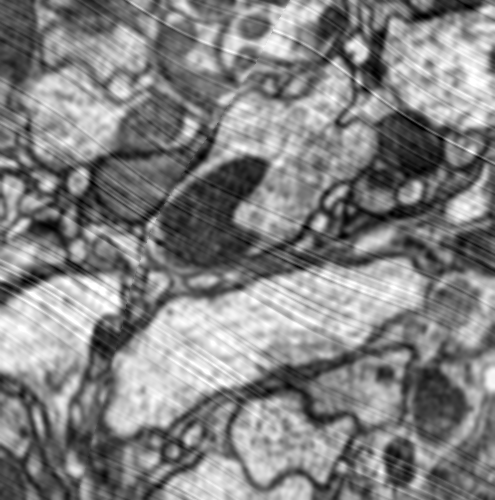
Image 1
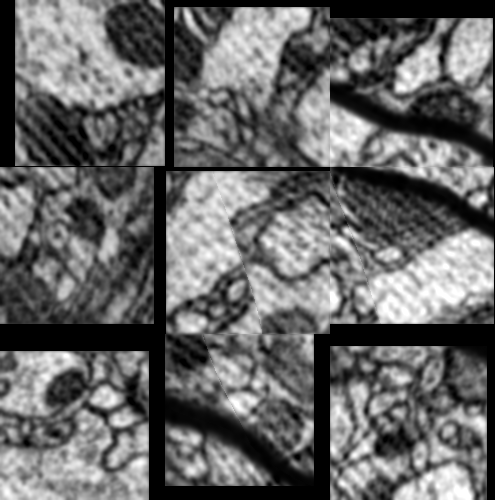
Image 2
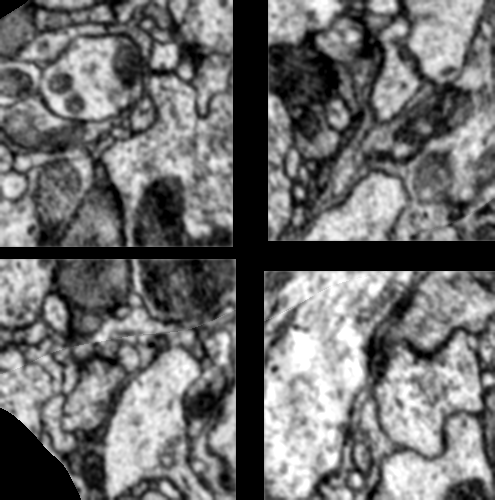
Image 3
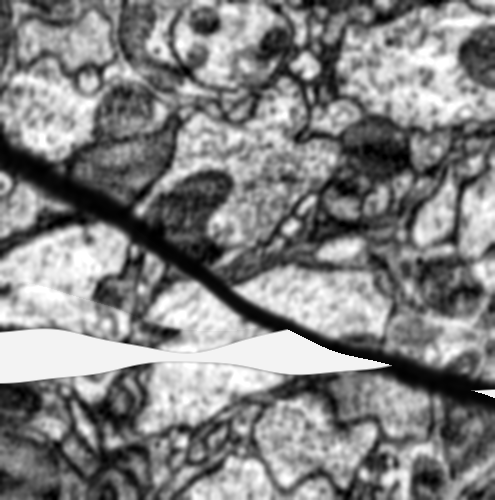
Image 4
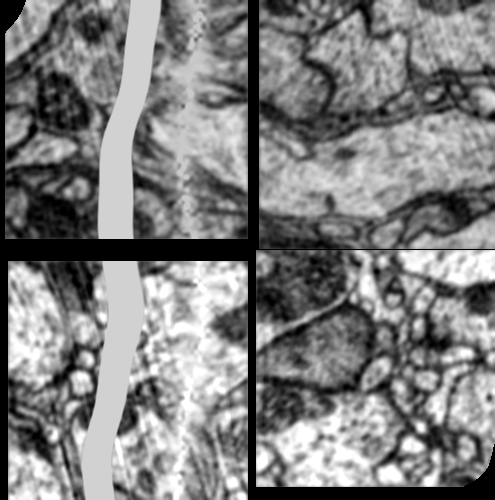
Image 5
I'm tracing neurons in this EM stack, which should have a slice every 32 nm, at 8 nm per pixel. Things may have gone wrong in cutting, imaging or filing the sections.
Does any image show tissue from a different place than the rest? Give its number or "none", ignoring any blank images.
none

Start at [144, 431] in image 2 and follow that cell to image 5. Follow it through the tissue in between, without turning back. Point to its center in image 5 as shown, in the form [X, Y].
[84, 329]

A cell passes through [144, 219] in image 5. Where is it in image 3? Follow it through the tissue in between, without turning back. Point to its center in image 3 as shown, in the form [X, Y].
[314, 138]

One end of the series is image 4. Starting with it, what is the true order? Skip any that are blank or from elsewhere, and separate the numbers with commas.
4, 1, 3, 5, 2

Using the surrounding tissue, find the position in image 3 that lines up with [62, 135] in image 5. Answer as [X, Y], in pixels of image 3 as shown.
[399, 112]

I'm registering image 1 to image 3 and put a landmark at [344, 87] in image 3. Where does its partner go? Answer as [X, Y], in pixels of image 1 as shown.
[433, 180]

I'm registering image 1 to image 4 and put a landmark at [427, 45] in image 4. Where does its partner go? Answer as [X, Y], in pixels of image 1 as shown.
[460, 47]

